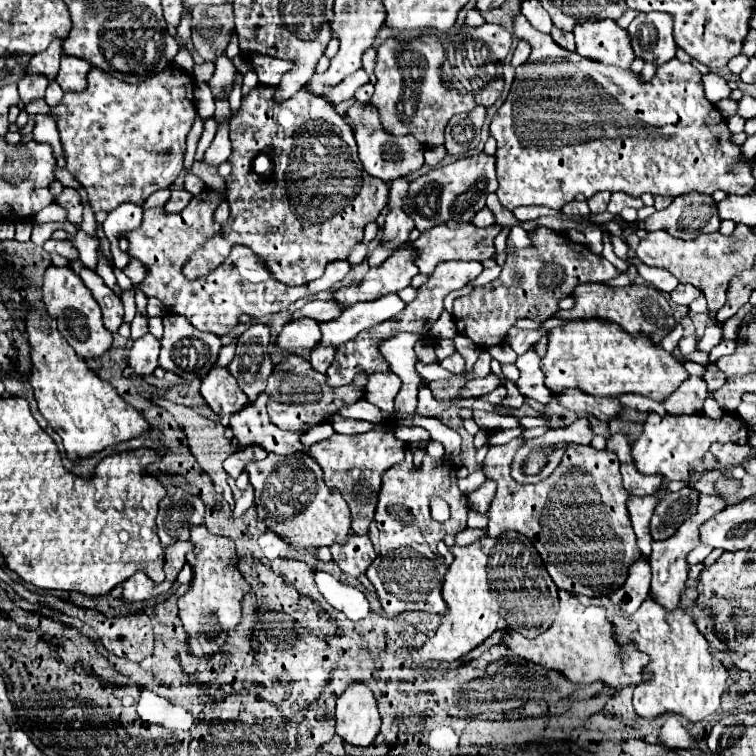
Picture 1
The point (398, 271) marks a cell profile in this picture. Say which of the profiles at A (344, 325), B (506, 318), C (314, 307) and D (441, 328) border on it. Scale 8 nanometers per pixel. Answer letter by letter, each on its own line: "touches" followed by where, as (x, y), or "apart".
A: touches (371, 300)
B: apart
C: touches (338, 303)
D: apart

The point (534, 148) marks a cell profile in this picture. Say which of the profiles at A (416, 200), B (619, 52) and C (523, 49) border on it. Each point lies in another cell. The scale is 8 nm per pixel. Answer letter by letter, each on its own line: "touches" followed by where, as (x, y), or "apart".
A: touches (496, 174)
B: touches (599, 61)
C: touches (529, 53)

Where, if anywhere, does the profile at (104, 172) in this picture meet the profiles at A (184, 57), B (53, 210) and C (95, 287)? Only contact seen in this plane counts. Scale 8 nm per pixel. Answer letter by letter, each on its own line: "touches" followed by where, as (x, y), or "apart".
A: touches (180, 69)
B: apart
C: apart

